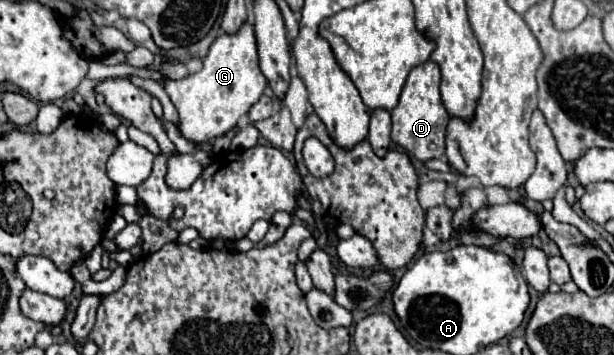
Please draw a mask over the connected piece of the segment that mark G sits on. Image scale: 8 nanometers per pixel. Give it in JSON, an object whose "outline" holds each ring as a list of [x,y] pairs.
{"outline":[[[244,23],[236,33],[222,33],[216,37],[216,41],[210,45],[210,51],[204,59],[202,71],[184,77],[184,79],[168,79],[160,71],[149,68],[136,68],[127,64],[114,66],[105,65],[102,61],[89,63],[88,77],[92,80],[104,80],[107,78],[127,77],[136,75],[146,79],[158,81],[164,91],[168,93],[170,101],[174,103],[180,125],[178,129],[184,133],[186,139],[194,143],[208,143],[224,133],[228,133],[236,121],[248,113],[252,103],[260,99],[264,93],[268,81],[262,75],[258,67],[258,53],[256,53],[256,39],[254,39],[254,27],[250,23]]]}

